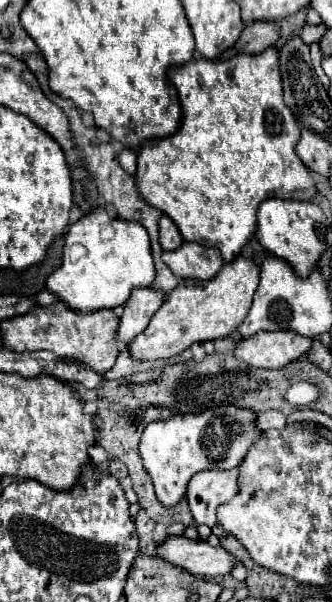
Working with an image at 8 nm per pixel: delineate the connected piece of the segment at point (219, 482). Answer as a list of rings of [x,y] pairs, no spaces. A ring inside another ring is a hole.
[[[239,467],[227,471],[209,469],[197,473],[189,481],[187,503],[195,523],[205,523],[209,527],[217,523],[215,509],[223,501],[231,501],[237,495],[237,477],[239,477]]]

